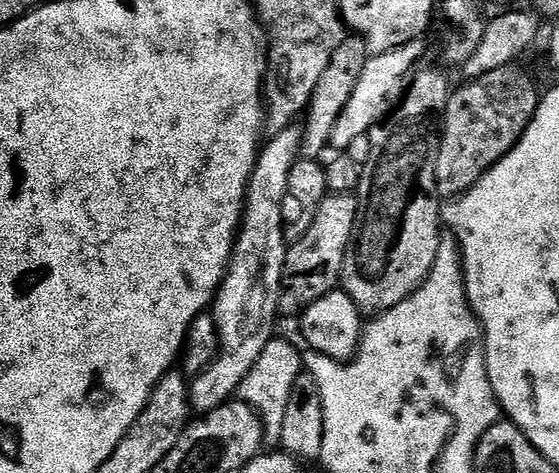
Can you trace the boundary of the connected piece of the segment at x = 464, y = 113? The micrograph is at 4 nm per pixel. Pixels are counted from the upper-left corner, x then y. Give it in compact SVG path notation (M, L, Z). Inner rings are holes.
M513 63L498 67L498 71L486 71L486 75L471 78L464 83L468 85L449 96L434 154L434 189L441 198L455 199L472 189L516 146L531 123L542 93L520 67Z

